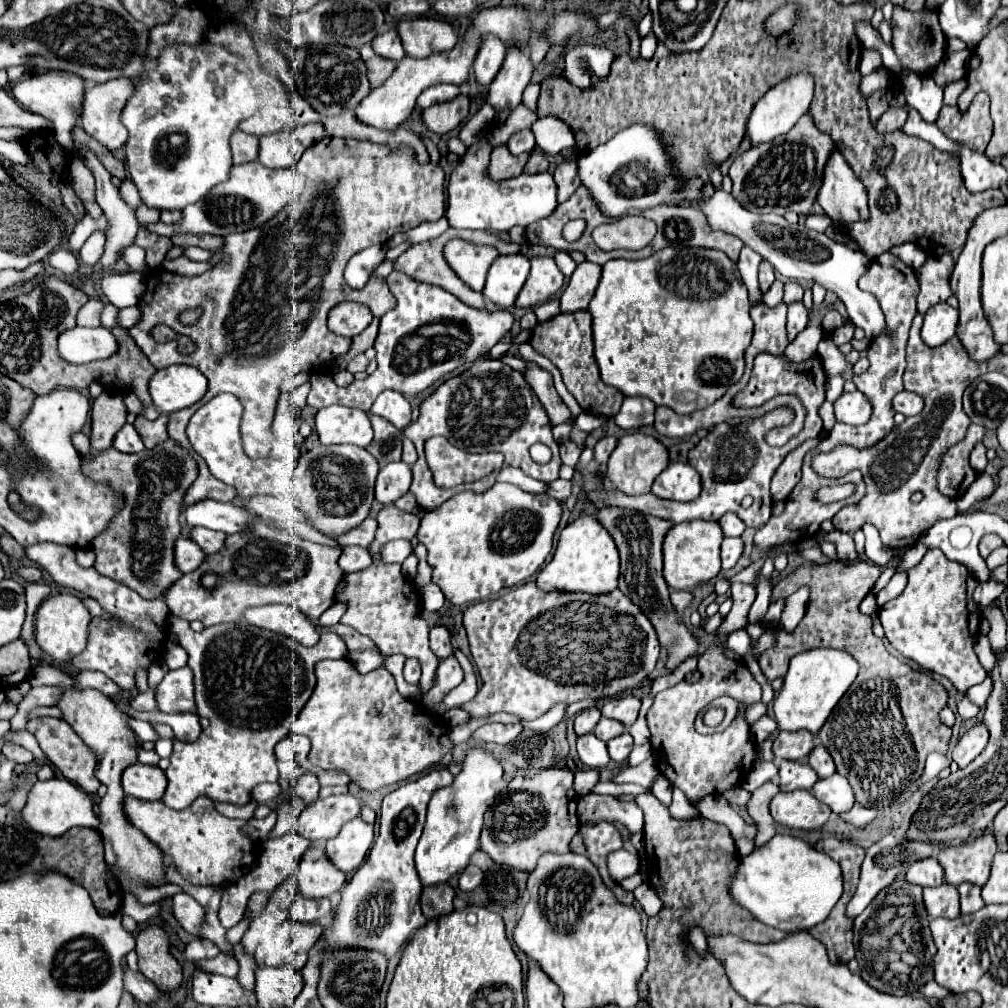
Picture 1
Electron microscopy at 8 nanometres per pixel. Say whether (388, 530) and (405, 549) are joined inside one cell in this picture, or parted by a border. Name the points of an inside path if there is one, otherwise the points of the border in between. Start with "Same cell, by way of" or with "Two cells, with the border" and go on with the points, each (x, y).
Two cells, with the border (377, 559), (378, 553), (380, 552), (380, 547), (382, 547), (383, 544), (398, 539), (411, 541)

